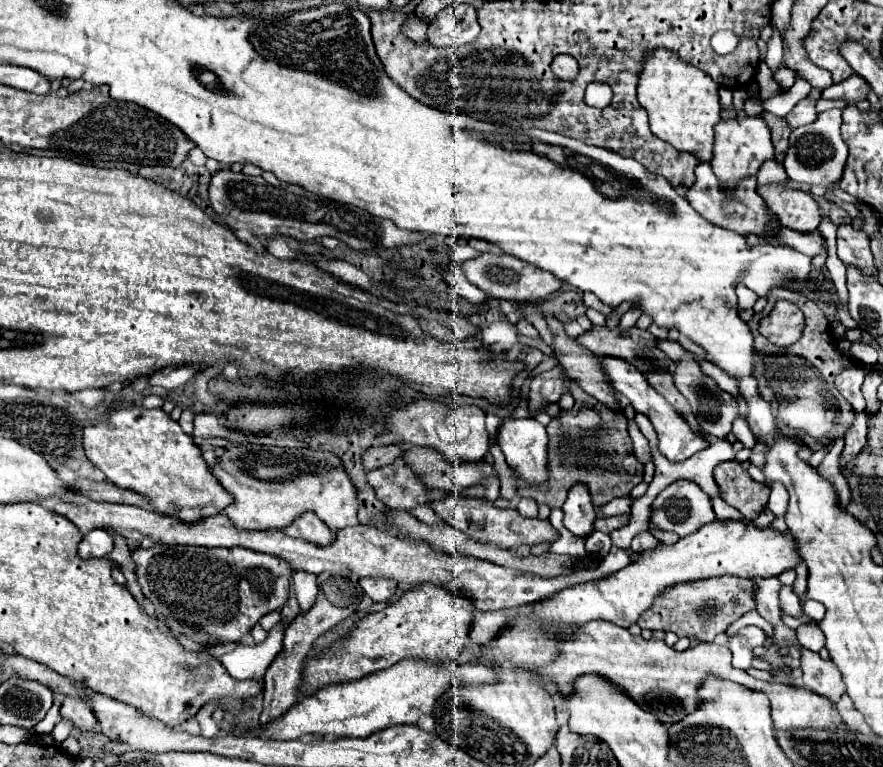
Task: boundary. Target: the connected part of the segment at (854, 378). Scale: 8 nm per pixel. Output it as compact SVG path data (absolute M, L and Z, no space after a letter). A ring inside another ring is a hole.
M848 368L840 372L840 376L836 376L836 388L854 406L858 414L862 414L864 410L864 398L860 392L862 382L864 382L864 372L860 368Z

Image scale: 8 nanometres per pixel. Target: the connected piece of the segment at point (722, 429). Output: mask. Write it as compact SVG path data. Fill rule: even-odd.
M686 356L678 362L676 366L676 374L674 374L674 384L676 388L682 392L682 396L686 396L686 400L692 406L692 412L696 416L696 420L700 422L700 428L704 430L704 434L716 436L716 438L726 438L726 434L732 430L732 422L738 416L738 404L736 398L726 394L724 390L718 388L708 388L706 384L706 376L702 374L698 360L692 356Z

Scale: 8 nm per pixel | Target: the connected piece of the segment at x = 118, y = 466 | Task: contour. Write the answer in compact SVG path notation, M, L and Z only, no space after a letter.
M114 402L114 408L108 410L108 422L86 426L82 434L88 460L100 468L110 482L150 498L156 512L180 518L182 522L198 522L200 518L216 516L234 502L210 474L192 436L182 432L180 424L162 408Z

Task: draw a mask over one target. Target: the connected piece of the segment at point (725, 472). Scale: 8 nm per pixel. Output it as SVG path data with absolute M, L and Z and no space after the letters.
M738 460L720 462L714 468L714 480L722 490L722 498L740 510L746 520L756 520L766 508L770 486L752 480Z

